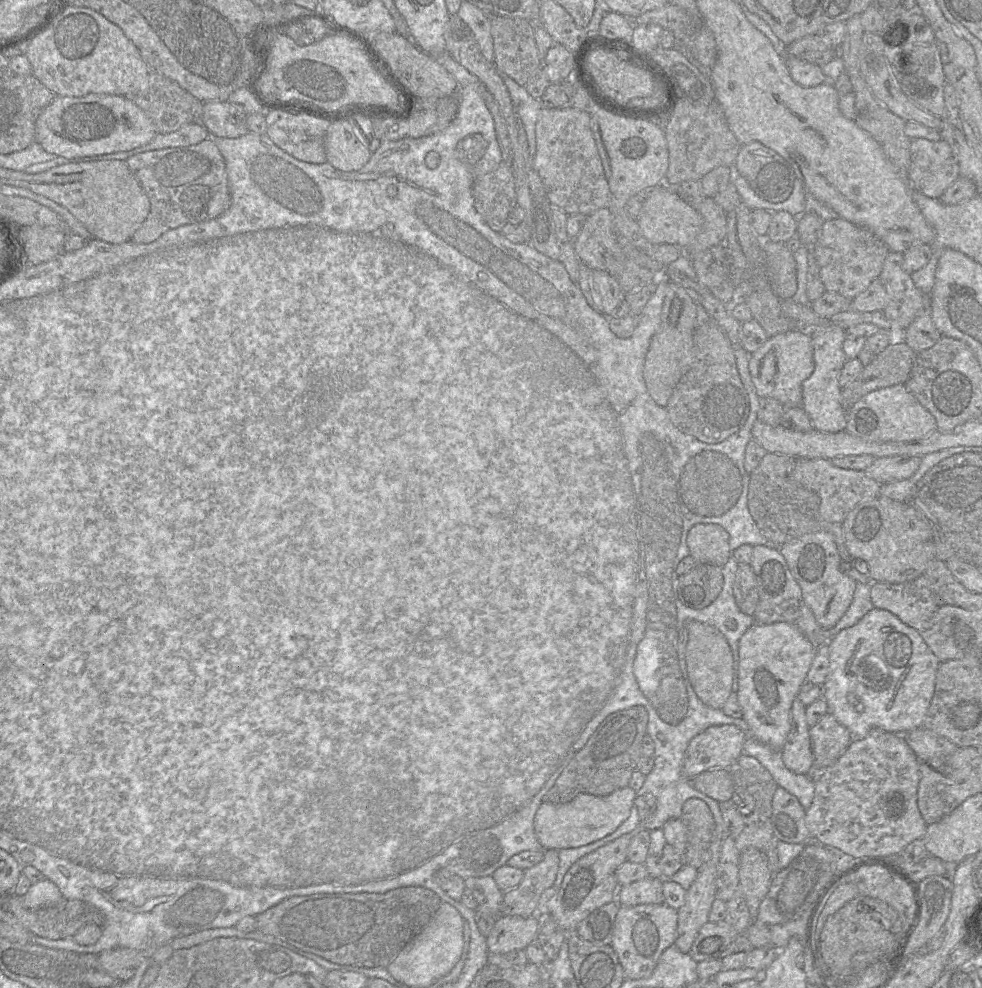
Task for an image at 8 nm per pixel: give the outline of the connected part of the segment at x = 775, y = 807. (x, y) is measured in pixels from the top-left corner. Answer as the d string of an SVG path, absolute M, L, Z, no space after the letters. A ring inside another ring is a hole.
M777 787L772 799L771 824L777 840L792 844L813 841L806 826L805 809L795 796L782 787Z

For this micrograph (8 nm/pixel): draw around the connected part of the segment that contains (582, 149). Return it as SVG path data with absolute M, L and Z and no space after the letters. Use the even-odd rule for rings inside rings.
M542 107L536 122L536 153L533 168L541 178L553 207L560 208L568 215L589 216L598 209L608 208L611 202L609 184L593 137L590 120L591 114L573 107L559 109Z

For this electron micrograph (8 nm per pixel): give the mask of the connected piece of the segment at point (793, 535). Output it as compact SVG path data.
M767 453L750 474L747 503L759 531L766 539L773 542L776 548L810 533L827 532L835 541L842 570L856 582L872 583L866 564L848 553L842 524L824 521L819 514L820 497L791 479L793 462L794 458Z

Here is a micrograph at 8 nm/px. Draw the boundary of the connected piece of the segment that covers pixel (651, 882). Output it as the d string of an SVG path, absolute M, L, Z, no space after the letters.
M647 877L620 886L616 900L620 906L636 906L641 904L663 904L663 879Z

